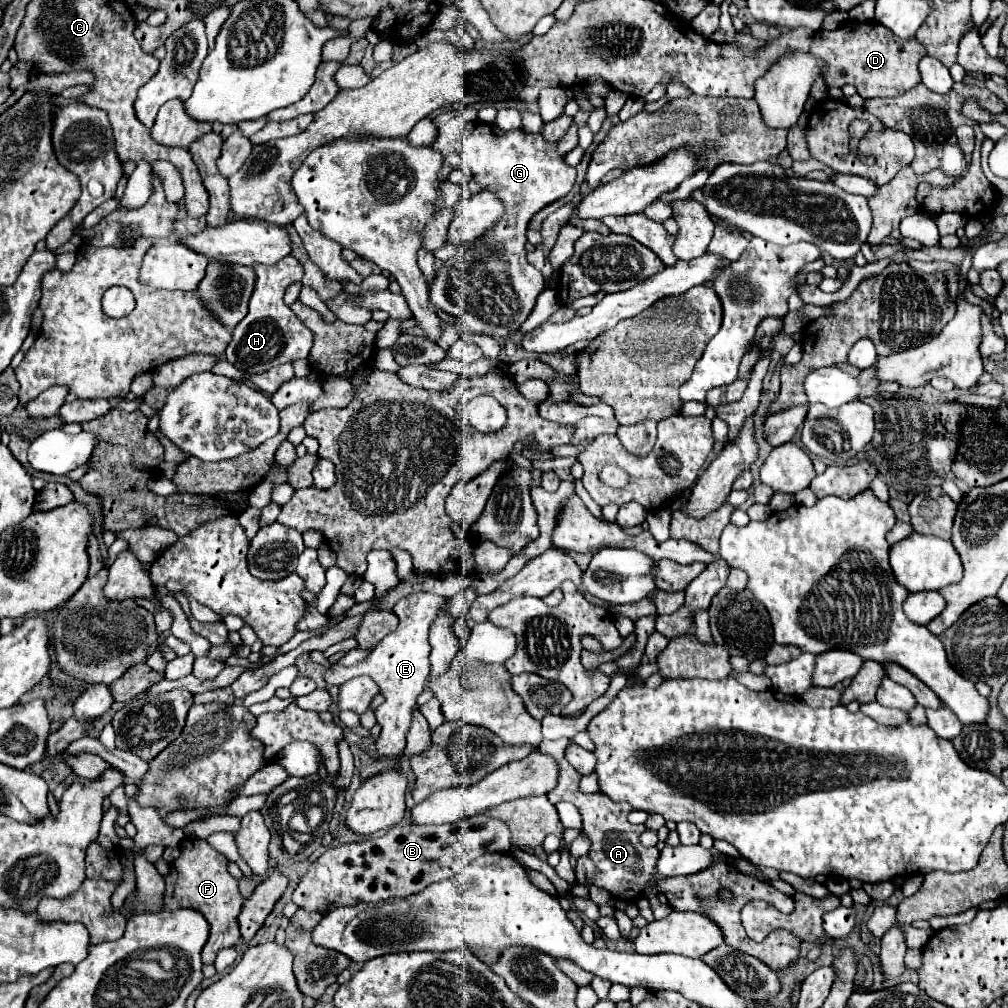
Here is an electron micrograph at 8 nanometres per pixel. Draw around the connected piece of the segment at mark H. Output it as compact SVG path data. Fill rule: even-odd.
M285 256L281 262L273 266L257 264L253 268L257 274L257 282L253 296L249 300L249 312L235 326L231 342L225 350L225 358L241 372L261 374L279 364L305 358L313 346L313 332L305 328L301 320L291 312L291 308L283 302L283 294L287 286L303 278L303 266L299 264L299 260L295 260L293 256Z

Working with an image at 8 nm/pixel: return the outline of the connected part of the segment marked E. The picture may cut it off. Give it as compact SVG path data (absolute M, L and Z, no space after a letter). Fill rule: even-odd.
M415 592L409 594L405 598L401 598L395 606L393 612L399 618L399 626L395 632L391 632L389 636L385 636L369 654L363 662L359 662L357 666L345 668L339 664L333 664L325 674L323 680L327 682L327 686L341 686L343 682L361 676L361 674L369 674L375 684L379 686L381 694L385 696L385 702L381 706L375 708L375 718L381 726L381 736L375 742L375 752L377 752L377 760L373 764L367 764L361 768L359 776L361 780L367 780L375 774L383 774L391 768L395 768L401 760L403 748L405 748L405 734L411 726L411 714L417 702L417 696L423 692L425 688L425 680L429 676L429 654L431 654L431 646L429 646L429 628L431 622L435 620L439 606L443 604L443 596L431 594L431 592ZM409 710L409 716L407 716Z

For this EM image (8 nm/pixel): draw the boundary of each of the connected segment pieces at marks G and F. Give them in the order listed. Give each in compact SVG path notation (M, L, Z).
M445 110L433 118L439 136L433 144L433 150L441 152L445 162L437 172L437 180L447 180L451 170L459 165L466 165L466 177L473 177L473 180L483 188L501 198L505 204L505 214L497 222L497 226L485 234L485 238L477 238L471 246L461 246L459 254L455 258L445 260L437 266L435 278L429 284L429 296L435 308L463 320L467 328L475 334L487 334L495 338L507 338L511 336L531 314L537 296L543 292L545 282L539 270L535 270L525 260L525 242L527 242L527 224L533 214L537 214L547 204L555 202L557 198L563 198L569 194L569 190L575 184L575 168L565 164L565 154L578 144L578 127L575 122L569 126L565 138L557 146L553 142L545 142L541 134L529 134L525 130L501 130L497 124L485 124L485 122L467 122L461 125L461 112L457 110Z
M181 842L181 856L171 864L169 876L165 876L165 908L191 908L205 916L211 926L209 940L203 948L203 964L213 964L219 950L235 946L241 938L237 916L243 906L243 898L237 888L237 880L227 872L227 858L211 848L207 842Z

